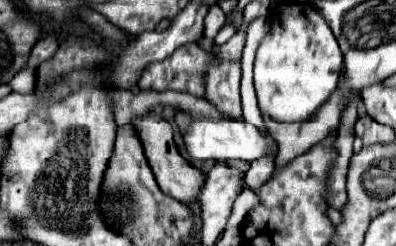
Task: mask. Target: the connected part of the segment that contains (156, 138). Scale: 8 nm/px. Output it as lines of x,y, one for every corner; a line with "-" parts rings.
149,113
145,117
133,119
133,125
135,125
137,133
139,133
139,139
141,139
143,149
145,149
145,157
147,157
151,169
153,169
153,175
155,175
161,191
165,195
169,195
169,197
185,203
185,205
195,203
199,199
199,191
203,187
205,175
199,169
195,169
193,165
189,165
179,155
179,151
175,147
175,141
173,141
173,129
171,129
171,125
165,119
161,119
159,115
155,115
155,113

